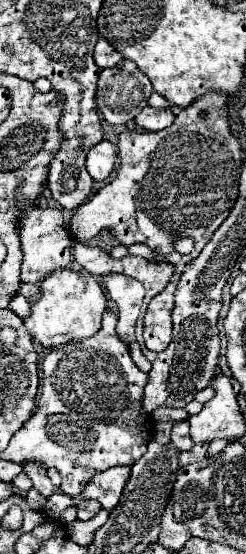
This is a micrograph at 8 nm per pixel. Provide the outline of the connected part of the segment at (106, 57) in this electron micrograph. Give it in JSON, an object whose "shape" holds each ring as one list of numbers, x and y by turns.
{"shape":[[98,38,98,44,94,48,94,60,100,68,112,68,122,60,122,54,116,52,116,48,106,40,106,38]]}

